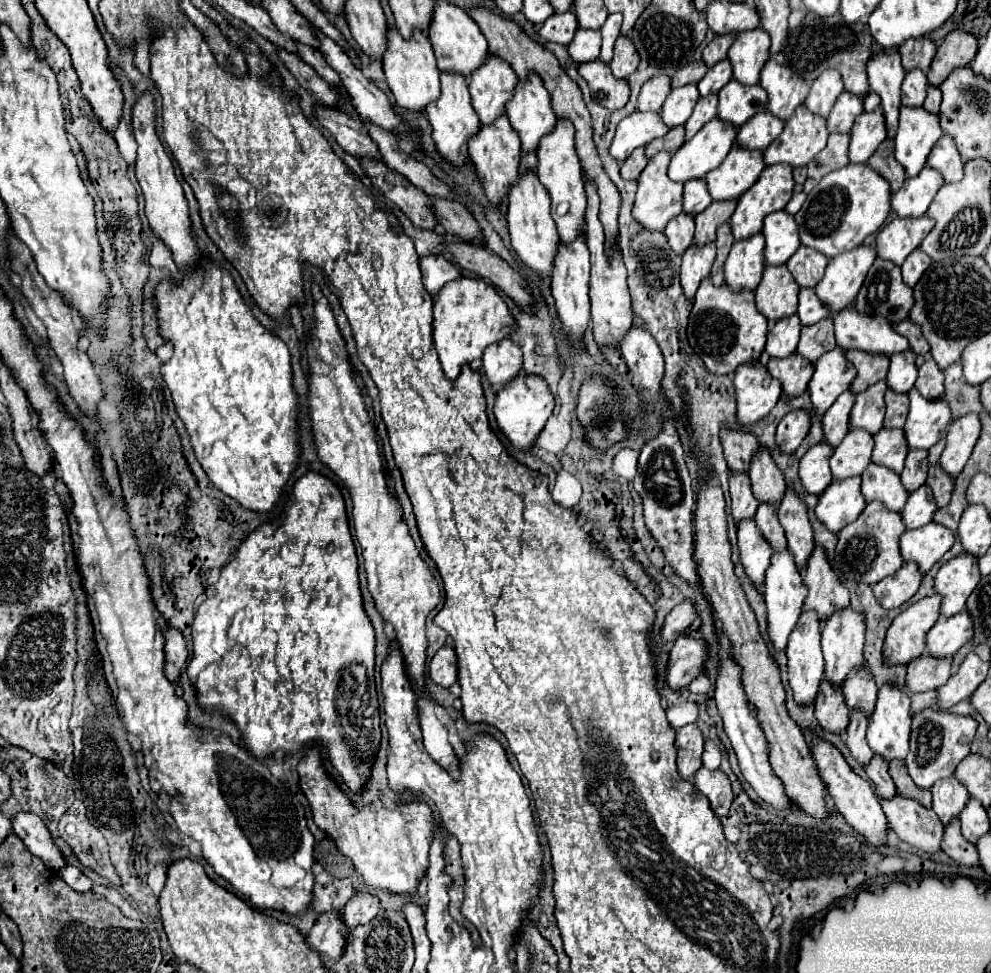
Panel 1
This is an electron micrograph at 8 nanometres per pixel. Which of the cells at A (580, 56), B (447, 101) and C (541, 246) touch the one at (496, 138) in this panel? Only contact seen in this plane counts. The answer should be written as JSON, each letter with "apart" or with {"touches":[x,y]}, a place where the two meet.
{"A":"apart","B":{"touches":[468,138]},"C":{"touches":[511,186]}}

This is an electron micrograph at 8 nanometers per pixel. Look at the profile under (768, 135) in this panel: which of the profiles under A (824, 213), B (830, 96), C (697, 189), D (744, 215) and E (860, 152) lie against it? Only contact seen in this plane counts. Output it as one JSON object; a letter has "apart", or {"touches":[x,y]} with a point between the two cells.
{"A":"apart","B":"apart","C":"apart","D":"apart","E":"apart"}

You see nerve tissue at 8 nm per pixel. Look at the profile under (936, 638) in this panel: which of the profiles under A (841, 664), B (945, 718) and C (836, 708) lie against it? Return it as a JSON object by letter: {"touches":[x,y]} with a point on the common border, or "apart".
{"A":"apart","B":"apart","C":"apart"}

